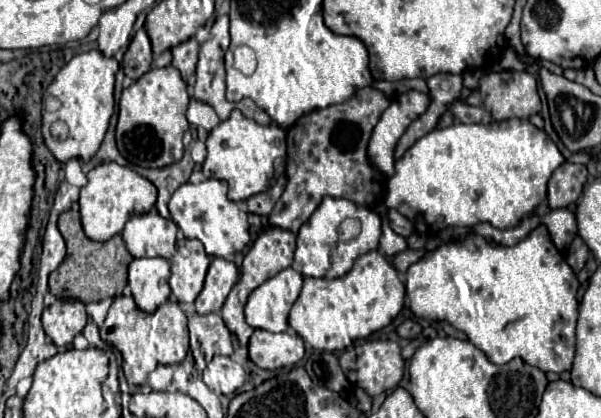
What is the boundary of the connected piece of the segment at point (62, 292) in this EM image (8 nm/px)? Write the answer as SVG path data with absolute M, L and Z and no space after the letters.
M71 208L61 214L59 230L67 244L67 256L65 262L61 262L61 266L49 276L51 294L59 298L79 298L83 304L89 304L89 302L99 302L103 298L115 296L119 292L119 286L121 290L125 288L127 266L133 260L133 256L127 252L123 238L119 234L107 242L93 242L83 232L77 208Z

